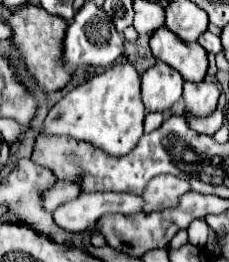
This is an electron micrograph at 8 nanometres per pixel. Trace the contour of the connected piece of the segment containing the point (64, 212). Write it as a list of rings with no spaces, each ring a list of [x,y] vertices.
[[[79,193],[73,201],[67,201],[59,205],[59,209],[53,211],[53,221],[67,233],[85,233],[93,231],[97,227],[97,221],[103,215],[135,215],[143,211],[143,197],[129,195],[129,193]]]

